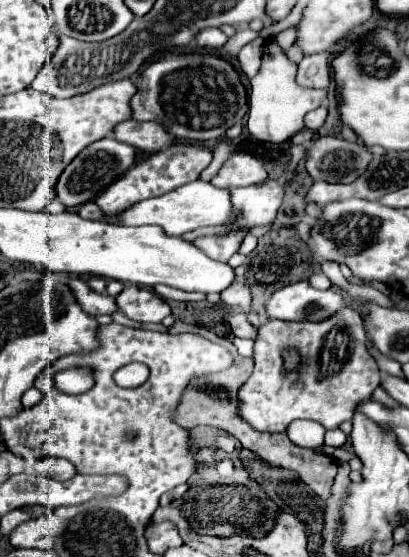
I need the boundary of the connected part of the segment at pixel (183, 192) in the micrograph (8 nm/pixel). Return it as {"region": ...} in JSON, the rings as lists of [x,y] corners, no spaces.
{"region":[[[201,179],[181,185],[161,197],[145,199],[137,205],[133,205],[129,211],[123,211],[121,215],[101,215],[99,207],[93,201],[87,201],[79,207],[79,215],[83,219],[95,219],[95,221],[109,221],[109,223],[125,223],[125,225],[159,225],[167,235],[183,235],[187,231],[193,231],[197,227],[207,227],[207,225],[223,225],[229,221],[237,219],[237,211],[233,211],[231,203],[231,193],[225,189],[217,189],[211,183],[205,183]]]}

